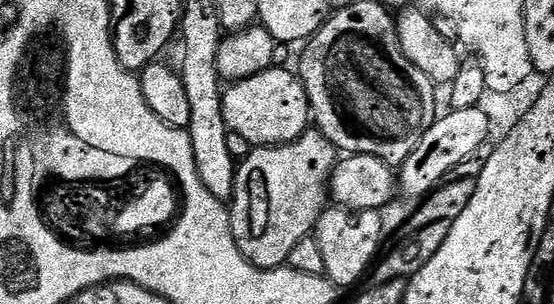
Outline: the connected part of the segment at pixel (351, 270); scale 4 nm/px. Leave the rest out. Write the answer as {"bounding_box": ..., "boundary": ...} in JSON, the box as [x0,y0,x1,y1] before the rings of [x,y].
{"bounding_box":[314,208,384,287],"boundary":[[[328,208],[316,221],[314,236],[318,240],[318,248],[322,248],[326,277],[333,287],[352,286],[364,273],[364,277],[369,273],[381,253],[380,237],[384,234],[384,222],[380,217],[382,214],[378,210]]]}

